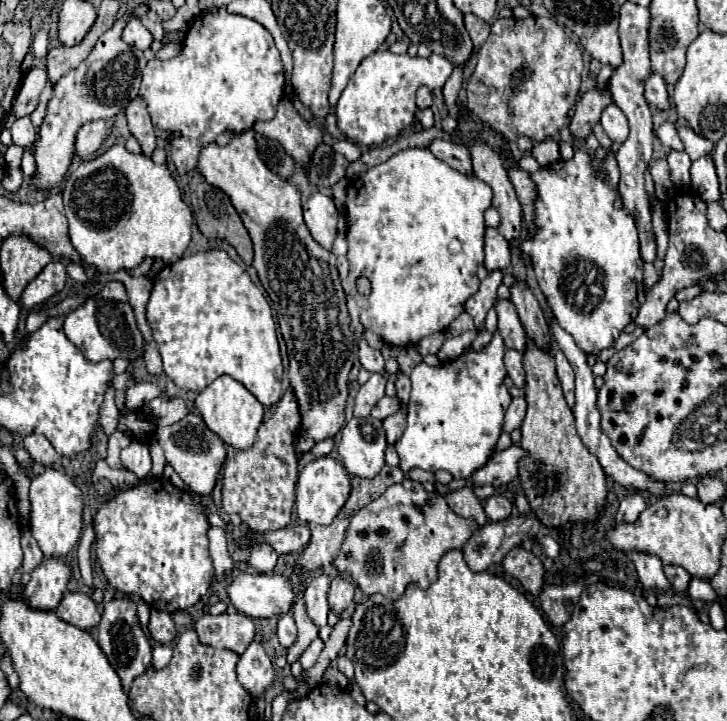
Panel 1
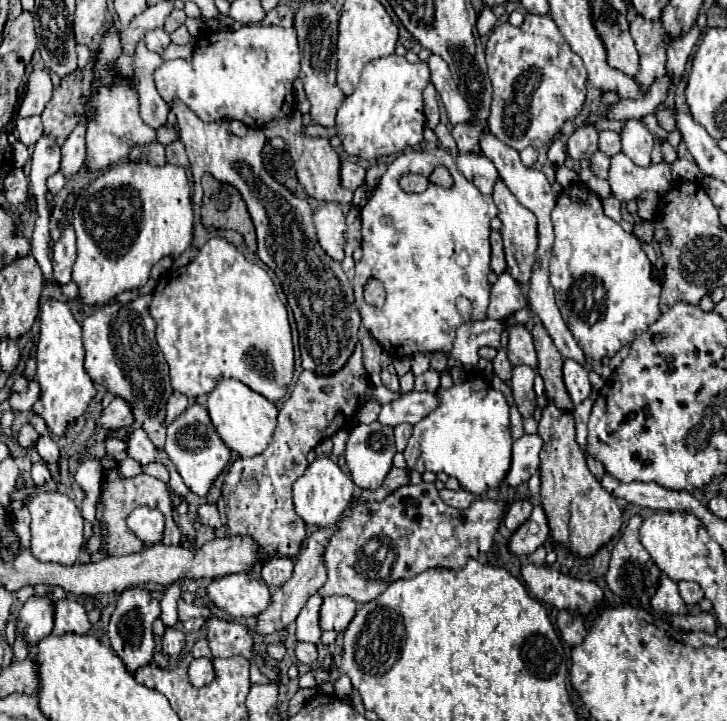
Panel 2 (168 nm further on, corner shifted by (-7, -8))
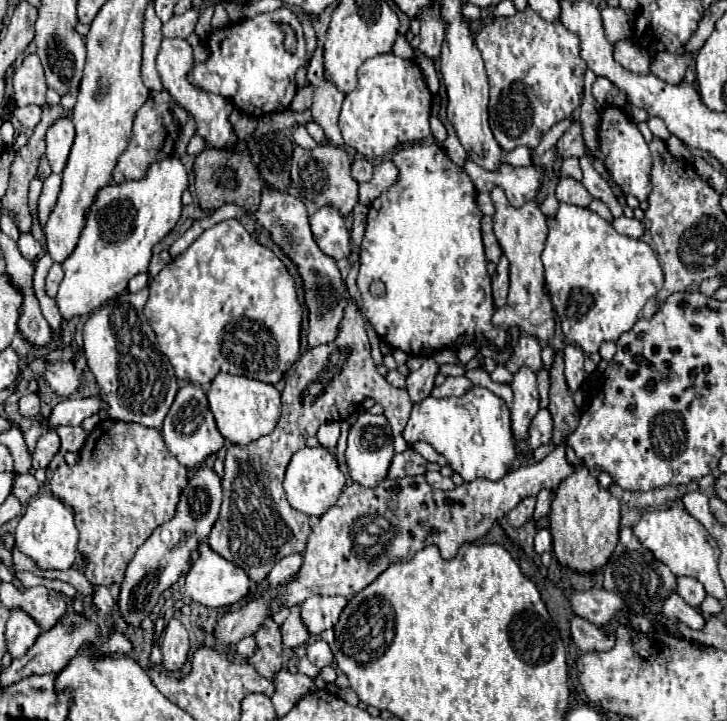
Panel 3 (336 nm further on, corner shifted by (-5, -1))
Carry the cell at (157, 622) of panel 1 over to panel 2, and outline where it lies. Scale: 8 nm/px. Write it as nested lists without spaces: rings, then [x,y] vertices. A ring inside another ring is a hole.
[[[167,628],[163,634],[163,654],[169,658],[179,658],[185,648],[185,632],[179,628]]]

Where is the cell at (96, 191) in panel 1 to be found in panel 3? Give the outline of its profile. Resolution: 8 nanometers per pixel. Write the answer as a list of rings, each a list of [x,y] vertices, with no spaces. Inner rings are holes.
[[[165,157],[149,165],[143,179],[117,185],[109,183],[97,191],[93,205],[85,213],[85,227],[79,243],[63,261],[65,277],[55,297],[63,319],[99,309],[105,301],[121,295],[131,277],[147,273],[151,249],[171,233],[181,219],[181,195],[187,185],[189,179],[183,163],[177,157]]]

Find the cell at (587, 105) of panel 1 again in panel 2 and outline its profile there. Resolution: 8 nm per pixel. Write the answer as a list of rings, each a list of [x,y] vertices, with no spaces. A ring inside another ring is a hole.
[[[581,126],[577,128],[567,140],[567,154],[573,160],[589,158],[597,152],[597,128],[595,126]]]

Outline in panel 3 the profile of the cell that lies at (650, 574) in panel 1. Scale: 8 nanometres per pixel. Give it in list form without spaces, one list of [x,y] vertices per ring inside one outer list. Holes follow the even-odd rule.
[[[671,593],[665,599],[665,603],[663,603],[663,615],[667,619],[679,619],[679,621],[687,623],[691,629],[701,629],[705,625],[703,615],[695,607],[687,605],[677,593]]]

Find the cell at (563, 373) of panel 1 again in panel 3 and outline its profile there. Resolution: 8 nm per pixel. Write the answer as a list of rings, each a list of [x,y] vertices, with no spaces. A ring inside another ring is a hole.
[[[567,345],[563,351],[563,359],[565,359],[565,379],[569,385],[569,391],[575,393],[579,391],[581,383],[585,381],[585,369],[583,369],[583,351],[575,345]]]

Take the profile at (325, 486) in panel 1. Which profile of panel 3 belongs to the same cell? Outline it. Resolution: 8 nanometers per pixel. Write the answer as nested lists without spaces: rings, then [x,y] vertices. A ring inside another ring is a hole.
[[[305,447],[297,451],[287,467],[283,487],[287,491],[287,499],[293,509],[309,515],[309,517],[321,517],[339,497],[339,493],[345,487],[345,475],[339,471],[337,459],[325,449],[325,447]]]

